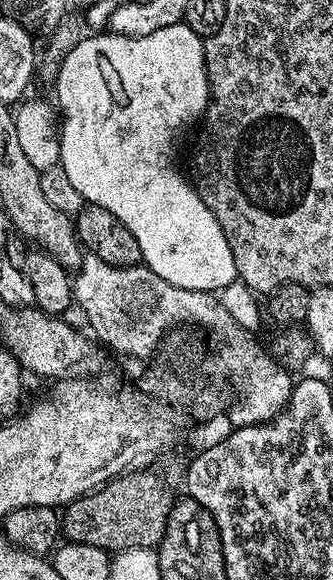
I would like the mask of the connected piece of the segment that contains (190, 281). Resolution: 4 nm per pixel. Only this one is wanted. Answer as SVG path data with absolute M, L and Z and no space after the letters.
M184 22L164 26L164 30L156 30L153 34L144 34L143 36L90 34L81 39L67 53L57 70L58 100L56 99L56 104L60 109L60 135L62 137L60 142L60 154L62 155L60 167L64 170L64 174L68 174L72 186L76 186L76 190L80 190L83 201L86 204L104 206L104 210L112 210L112 214L116 214L116 218L120 218L120 222L124 222L124 226L128 226L128 230L132 230L136 242L140 242L141 263L154 271L160 278L164 278L164 282L172 282L172 286L180 286L184 290L200 290L201 292L212 293L217 293L222 288L231 287L238 280L236 262L232 258L232 246L228 242L216 214L212 214L210 207L200 198L197 188L188 179L187 173L185 176L178 169L177 162L174 161L174 139L193 120L201 121L206 105L210 103L210 83L206 73L203 37L190 29Z

